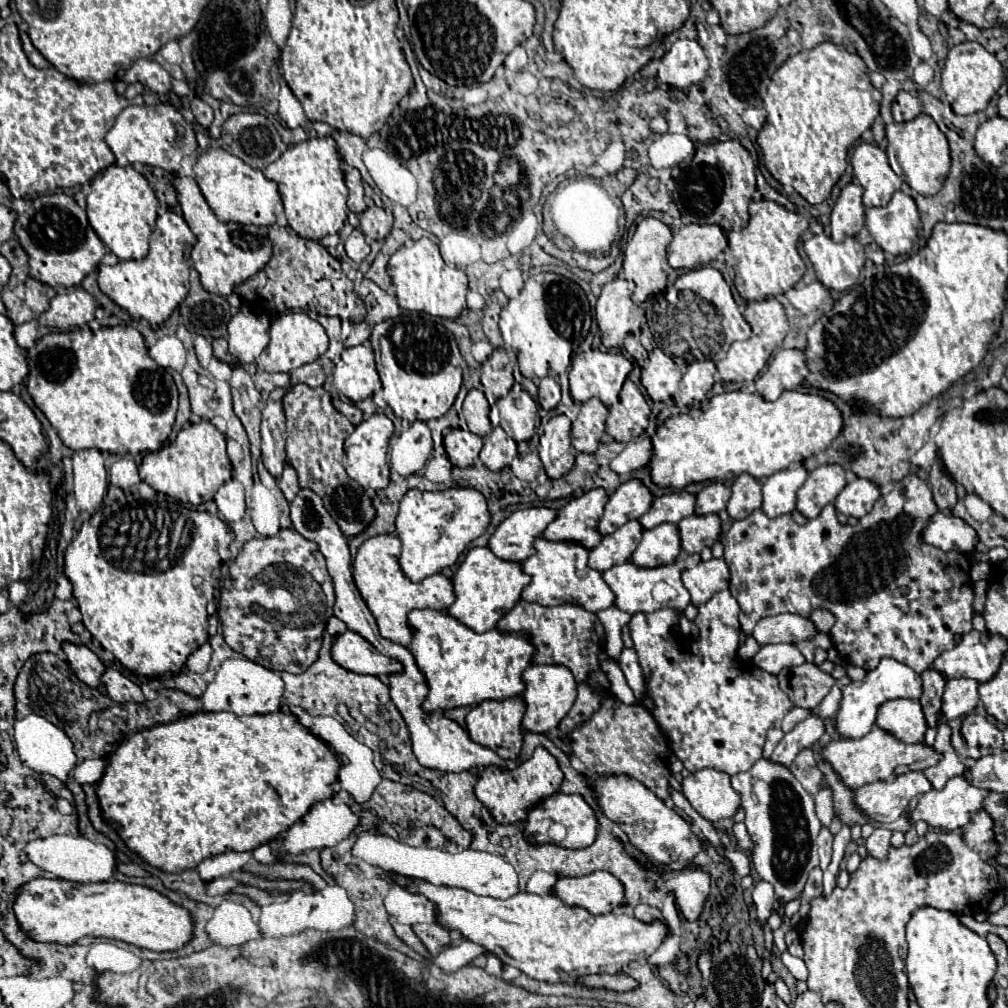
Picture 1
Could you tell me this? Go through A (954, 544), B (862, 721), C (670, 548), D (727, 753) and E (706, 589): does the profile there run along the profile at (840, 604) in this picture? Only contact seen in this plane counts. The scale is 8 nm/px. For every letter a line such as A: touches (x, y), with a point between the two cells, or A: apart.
A: touches (933, 545)
B: touches (895, 660)
C: apart
D: touches (739, 607)
E: touches (728, 572)

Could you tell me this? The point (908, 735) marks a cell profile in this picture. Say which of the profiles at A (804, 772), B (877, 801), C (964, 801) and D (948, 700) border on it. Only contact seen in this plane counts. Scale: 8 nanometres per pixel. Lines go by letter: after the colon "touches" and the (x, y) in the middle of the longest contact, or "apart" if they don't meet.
A: apart
B: apart
C: apart
D: apart

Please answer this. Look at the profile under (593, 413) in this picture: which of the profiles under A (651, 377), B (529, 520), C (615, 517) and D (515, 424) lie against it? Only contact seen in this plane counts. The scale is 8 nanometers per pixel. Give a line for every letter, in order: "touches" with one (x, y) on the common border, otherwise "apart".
A: apart
B: apart
C: apart
D: apart

